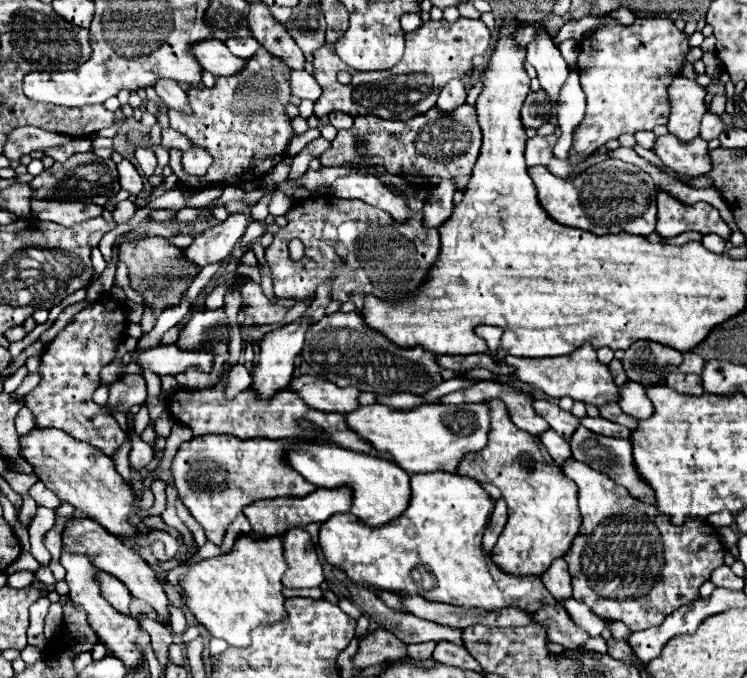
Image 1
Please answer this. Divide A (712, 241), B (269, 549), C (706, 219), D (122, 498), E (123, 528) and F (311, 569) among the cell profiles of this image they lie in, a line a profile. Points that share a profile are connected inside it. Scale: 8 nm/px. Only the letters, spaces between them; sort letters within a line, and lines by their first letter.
A
B
C
D E
F

